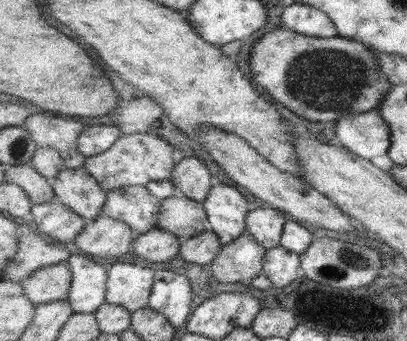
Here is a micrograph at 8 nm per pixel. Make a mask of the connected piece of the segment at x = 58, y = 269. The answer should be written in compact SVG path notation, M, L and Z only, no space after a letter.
M66 261L35 271L30 277L23 279L21 284L28 298L38 306L52 301L69 300L72 282L71 263Z

